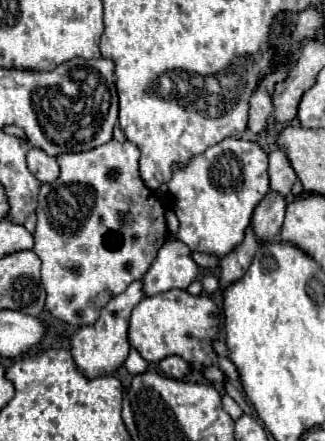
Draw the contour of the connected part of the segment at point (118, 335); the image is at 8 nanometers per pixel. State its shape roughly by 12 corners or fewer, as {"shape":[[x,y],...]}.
{"shape":[[134,280],[72,334],[84,376],[114,372],[128,356],[128,320],[144,298]]}

